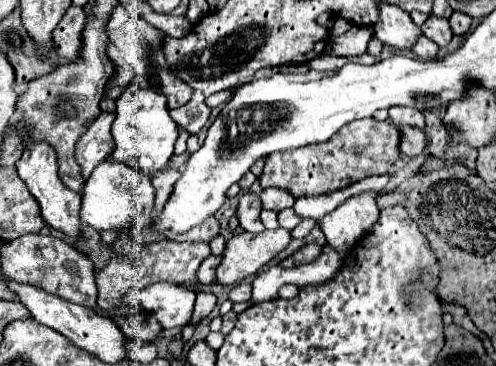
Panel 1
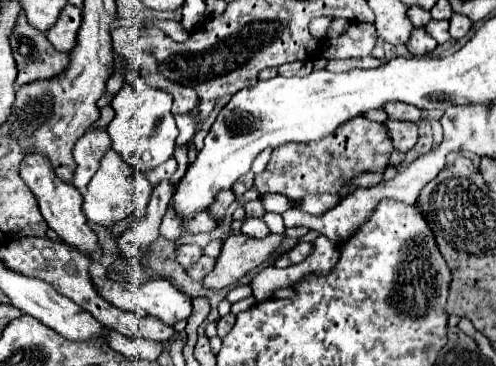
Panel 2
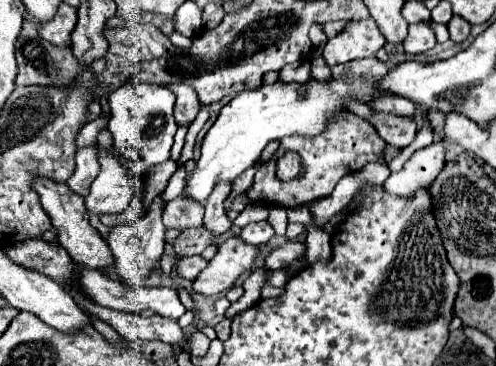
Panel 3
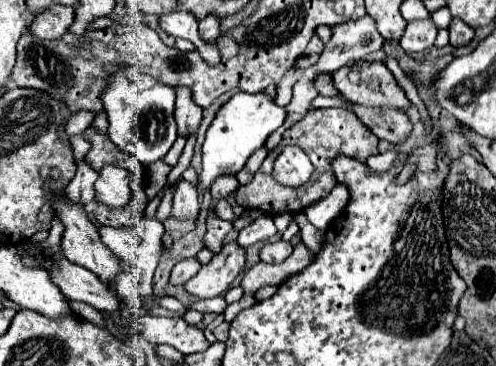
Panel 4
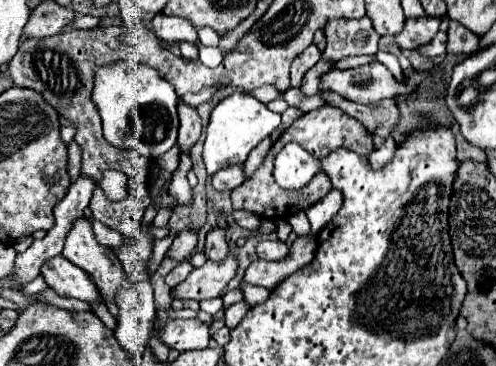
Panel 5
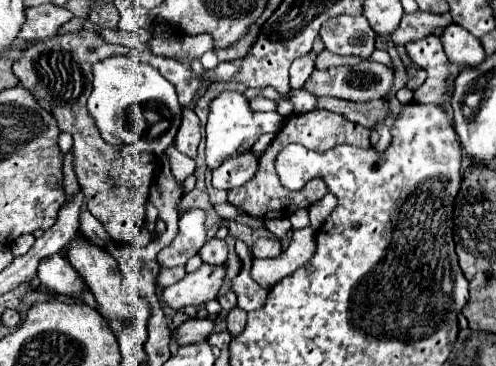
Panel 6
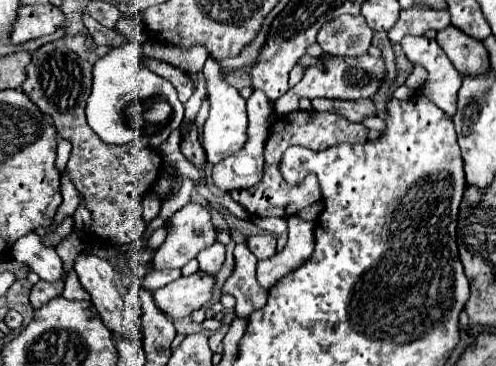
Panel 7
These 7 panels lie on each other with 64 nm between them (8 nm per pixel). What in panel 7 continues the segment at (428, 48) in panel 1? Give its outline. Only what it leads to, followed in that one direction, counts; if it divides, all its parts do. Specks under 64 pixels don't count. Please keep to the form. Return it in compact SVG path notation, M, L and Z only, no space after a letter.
M412 4L400 12L398 22L388 30L388 38L390 42L398 42L406 34L422 36L426 30L442 30L446 26L450 26L448 10L434 10L424 4Z

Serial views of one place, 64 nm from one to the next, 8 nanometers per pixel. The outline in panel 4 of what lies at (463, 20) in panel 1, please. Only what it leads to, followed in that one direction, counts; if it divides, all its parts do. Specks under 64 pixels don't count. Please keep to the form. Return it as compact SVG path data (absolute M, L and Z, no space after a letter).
M452 18L448 32L450 32L450 46L452 48L468 46L474 38L474 30L468 28L468 24L464 24L462 20L456 20L456 18Z

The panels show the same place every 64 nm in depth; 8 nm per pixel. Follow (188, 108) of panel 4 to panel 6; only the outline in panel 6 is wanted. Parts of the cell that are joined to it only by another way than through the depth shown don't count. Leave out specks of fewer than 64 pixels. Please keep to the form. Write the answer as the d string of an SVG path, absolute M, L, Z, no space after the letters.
M184 110L184 116L182 116L182 126L176 134L176 148L190 156L190 158L196 158L196 152L198 152L198 144L200 144L200 120L198 116L192 112L192 110Z

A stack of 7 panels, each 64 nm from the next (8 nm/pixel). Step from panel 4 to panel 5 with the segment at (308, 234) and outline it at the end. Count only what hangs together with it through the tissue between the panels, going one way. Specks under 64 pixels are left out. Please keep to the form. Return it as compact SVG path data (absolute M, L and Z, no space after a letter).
M296 212L296 214L292 214L292 216L288 218L288 222L290 222L290 226L292 226L292 230L294 230L296 234L300 234L300 236L304 236L304 232L310 234L310 222L308 222L308 218L306 218L306 212Z

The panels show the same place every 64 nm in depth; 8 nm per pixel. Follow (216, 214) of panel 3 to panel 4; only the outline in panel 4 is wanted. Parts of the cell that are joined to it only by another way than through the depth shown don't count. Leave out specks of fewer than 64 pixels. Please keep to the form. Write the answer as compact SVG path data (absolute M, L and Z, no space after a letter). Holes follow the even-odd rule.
M218 176L210 188L212 188L212 196L220 198L220 196L226 196L226 194L232 194L238 186L240 184L238 184L236 176ZM214 212L208 214L208 230L206 230L206 236L204 236L204 242L206 242L206 248L212 252L212 254L218 254L224 246L224 236L232 230L232 222L224 222L224 220L218 220L214 216Z

